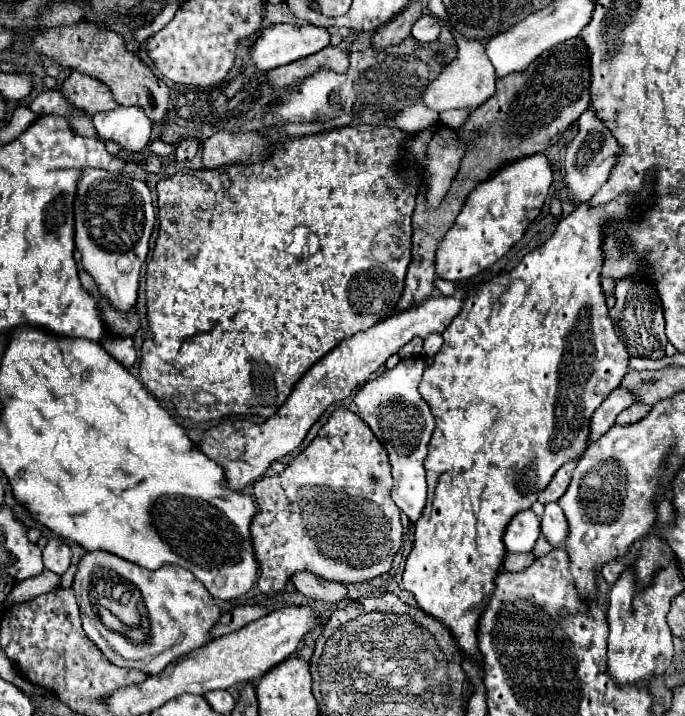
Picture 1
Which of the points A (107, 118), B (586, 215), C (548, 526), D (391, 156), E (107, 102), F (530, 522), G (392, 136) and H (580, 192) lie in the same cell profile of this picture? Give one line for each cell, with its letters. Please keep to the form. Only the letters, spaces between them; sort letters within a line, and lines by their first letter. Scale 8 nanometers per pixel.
A
B
C
D G
E
F
H

